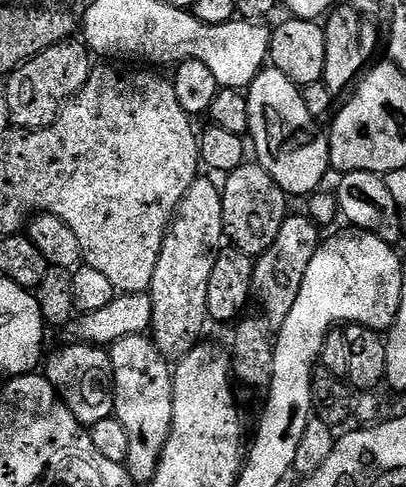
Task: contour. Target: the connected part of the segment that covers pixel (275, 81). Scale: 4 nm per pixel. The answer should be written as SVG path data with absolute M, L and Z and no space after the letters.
M271 68L259 73L245 95L249 106L249 144L255 147L254 159L292 197L312 195L331 168L331 146L328 137L315 129L317 121L305 110L302 91L292 80Z

